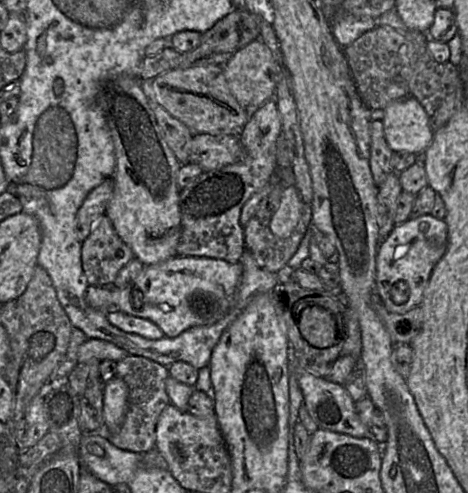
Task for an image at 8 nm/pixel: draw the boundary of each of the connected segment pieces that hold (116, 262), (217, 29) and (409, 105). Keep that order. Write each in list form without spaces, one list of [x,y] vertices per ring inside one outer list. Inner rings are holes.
[[[106,214],[95,223],[81,245],[82,269],[92,286],[113,285],[120,269],[133,257]]]
[[[233,9],[231,13],[220,19],[212,28],[201,34],[198,47],[192,51],[181,53],[178,68],[187,69],[206,65],[225,65],[237,52],[248,43],[260,40],[260,18],[247,9]]]
[[[412,96],[387,106],[382,123],[387,144],[393,152],[423,155],[434,137],[425,109]]]

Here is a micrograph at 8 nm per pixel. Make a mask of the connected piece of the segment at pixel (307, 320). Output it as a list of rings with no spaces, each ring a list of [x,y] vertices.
[[[306,306],[301,313],[299,329],[303,338],[315,348],[329,348],[337,342],[336,317],[322,306]]]

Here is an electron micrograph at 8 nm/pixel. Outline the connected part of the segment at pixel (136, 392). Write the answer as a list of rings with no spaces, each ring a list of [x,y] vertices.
[[[127,355],[117,362],[116,375],[128,387],[128,405],[123,423],[116,431],[106,431],[108,440],[117,448],[139,454],[155,448],[156,424],[163,409],[170,403],[166,392],[166,379],[169,376],[168,368],[143,356]]]

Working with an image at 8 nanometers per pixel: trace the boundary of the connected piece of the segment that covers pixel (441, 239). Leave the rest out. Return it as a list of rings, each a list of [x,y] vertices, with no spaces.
[[[431,214],[395,225],[380,243],[376,256],[375,290],[388,311],[404,314],[420,306],[433,268],[448,246],[448,226]]]

